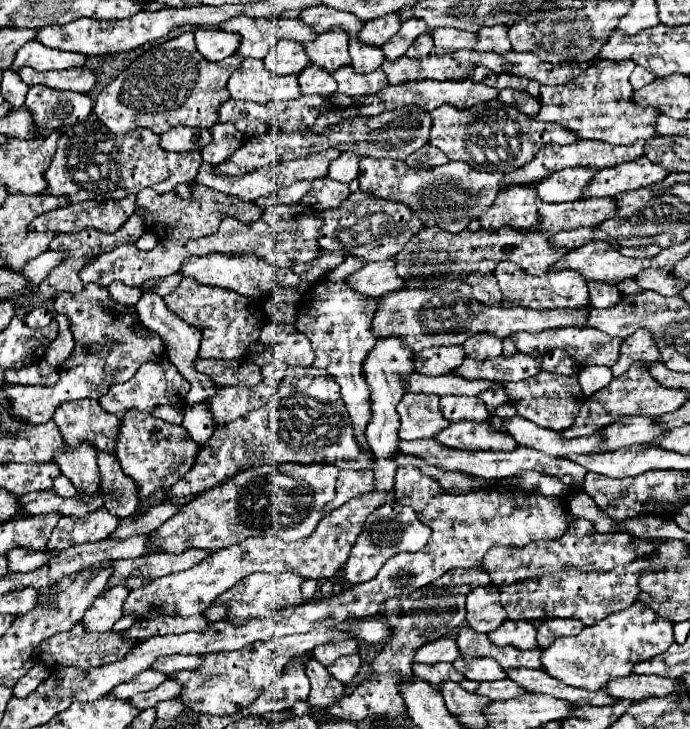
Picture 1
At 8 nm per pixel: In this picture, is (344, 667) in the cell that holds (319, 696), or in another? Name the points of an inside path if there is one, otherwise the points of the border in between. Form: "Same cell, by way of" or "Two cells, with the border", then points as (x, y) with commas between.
Two cells, with the border (326, 666), (326, 669), (328, 670), (329, 674), (333, 674), (333, 676), (336, 679), (338, 679), (338, 681), (341, 681), (343, 684), (345, 684)

